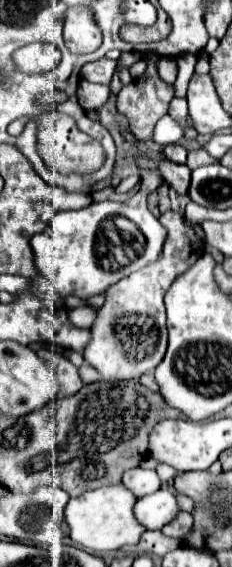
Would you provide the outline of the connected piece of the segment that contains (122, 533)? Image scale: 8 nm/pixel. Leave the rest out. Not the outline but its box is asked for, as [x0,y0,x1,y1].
[66,485,146,551]

